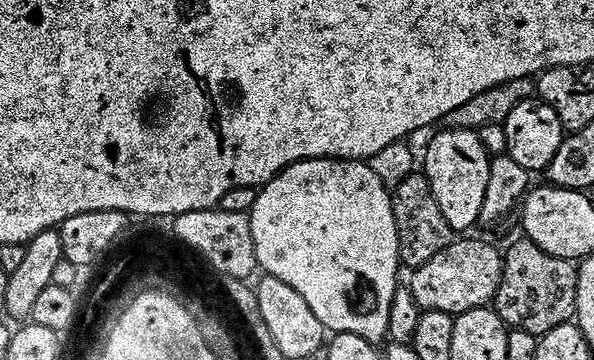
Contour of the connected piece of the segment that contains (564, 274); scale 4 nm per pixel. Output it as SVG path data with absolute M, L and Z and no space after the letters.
M521 239L503 257L501 285L495 294L495 308L506 325L525 329L534 335L544 335L565 322L572 322L569 305L577 305L573 298L573 272L578 266L561 257L544 253L538 245Z

